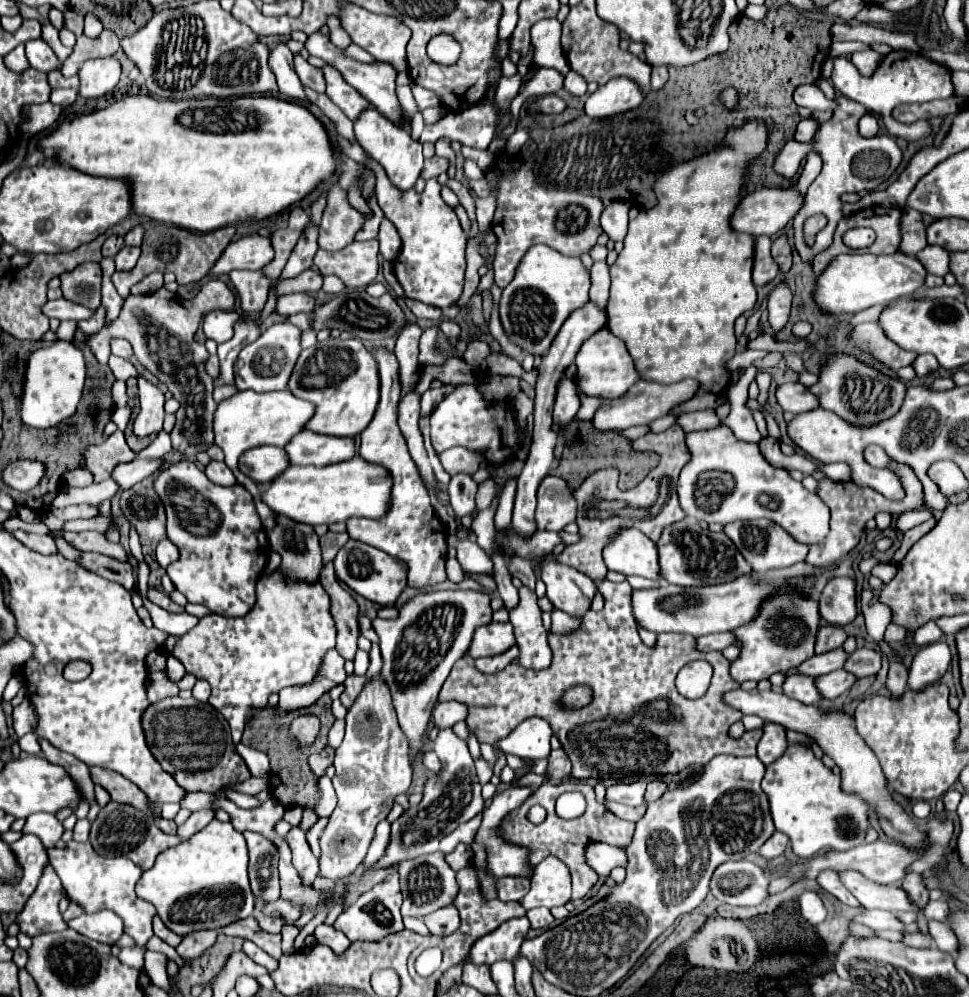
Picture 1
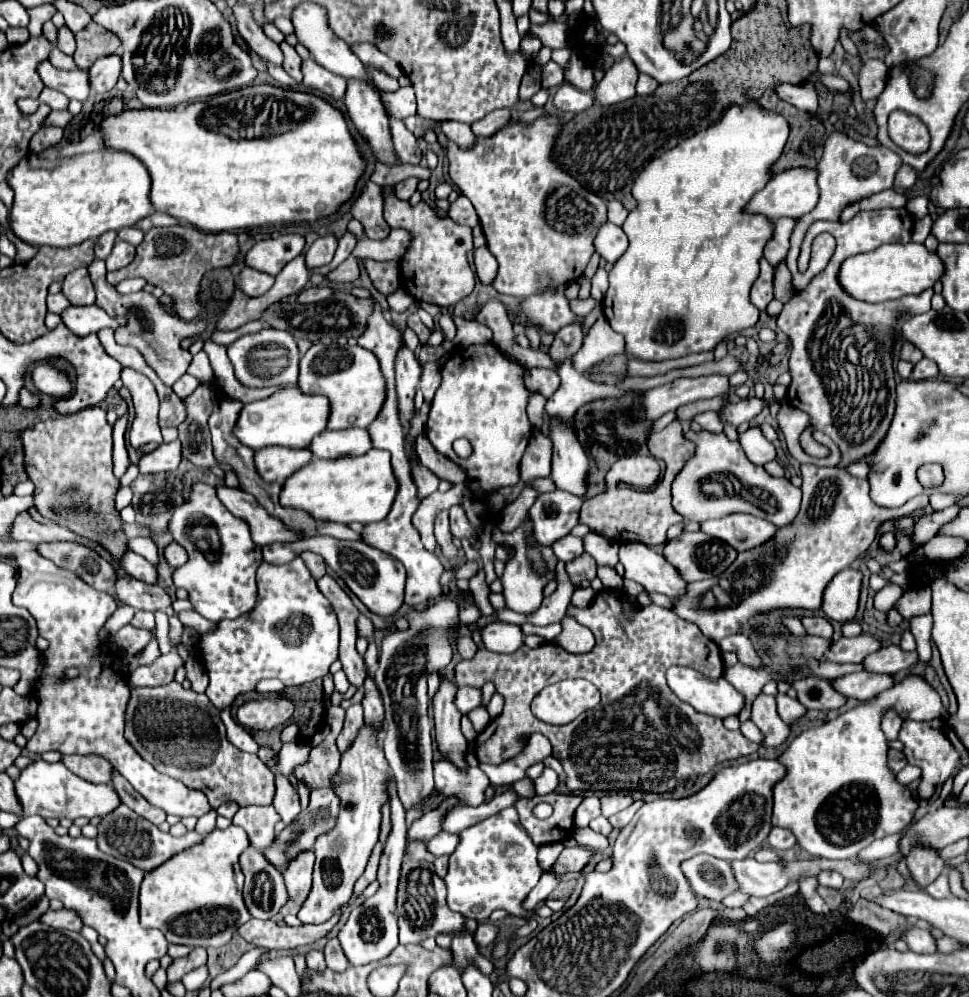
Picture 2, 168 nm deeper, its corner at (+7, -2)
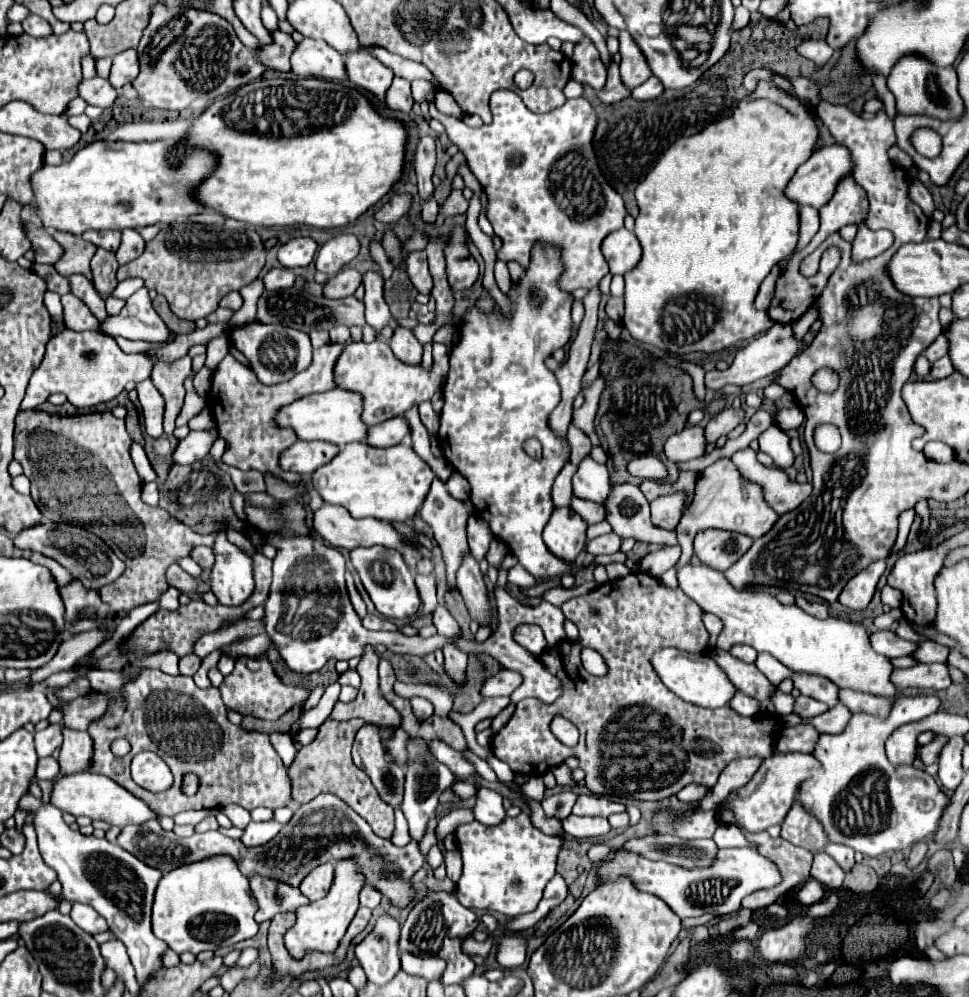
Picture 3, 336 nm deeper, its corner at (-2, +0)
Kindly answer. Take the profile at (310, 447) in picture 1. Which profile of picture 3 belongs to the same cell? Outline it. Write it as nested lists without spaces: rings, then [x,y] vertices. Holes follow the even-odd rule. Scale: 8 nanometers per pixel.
[[[393,417],[389,421],[383,421],[381,425],[369,427],[367,443],[375,447],[393,447],[393,445],[399,445],[403,439],[407,439],[409,433],[411,429],[405,417]]]

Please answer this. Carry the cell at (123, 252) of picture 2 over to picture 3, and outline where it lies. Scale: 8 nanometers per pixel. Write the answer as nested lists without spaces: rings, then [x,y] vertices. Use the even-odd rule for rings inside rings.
[[[125,229],[123,231],[123,239],[121,239],[121,247],[117,249],[119,265],[125,265],[125,263],[137,259],[143,253],[143,249],[145,249],[143,237],[133,229]]]

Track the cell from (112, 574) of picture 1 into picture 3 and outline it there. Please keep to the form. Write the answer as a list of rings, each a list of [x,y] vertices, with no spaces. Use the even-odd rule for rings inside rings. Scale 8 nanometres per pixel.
[[[45,521],[43,525],[33,525],[29,529],[23,529],[13,539],[13,543],[19,549],[39,551],[39,553],[55,559],[73,577],[77,577],[87,589],[99,589],[107,583],[113,583],[125,571],[125,563],[109,549],[109,545],[81,525],[65,525],[65,523],[47,523]]]

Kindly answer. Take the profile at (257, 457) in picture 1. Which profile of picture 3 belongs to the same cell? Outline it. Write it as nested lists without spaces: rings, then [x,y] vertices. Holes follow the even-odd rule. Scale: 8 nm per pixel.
[[[297,441],[289,449],[285,449],[279,457],[281,467],[285,471],[297,471],[301,475],[311,475],[317,467],[325,465],[339,453],[337,445],[329,445],[327,441]]]

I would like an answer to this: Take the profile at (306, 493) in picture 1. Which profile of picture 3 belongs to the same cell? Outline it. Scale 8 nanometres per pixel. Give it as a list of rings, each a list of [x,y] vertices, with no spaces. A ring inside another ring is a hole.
[[[349,443],[337,457],[313,473],[313,485],[325,503],[343,505],[353,517],[409,521],[421,509],[435,479],[433,469],[409,445],[377,449],[367,443]]]

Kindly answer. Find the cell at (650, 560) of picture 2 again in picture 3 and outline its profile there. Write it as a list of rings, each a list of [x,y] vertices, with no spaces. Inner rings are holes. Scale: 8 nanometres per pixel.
[[[685,565],[677,573],[679,587],[701,609],[717,615],[723,621],[723,631],[717,637],[717,649],[729,651],[737,643],[751,645],[759,653],[769,653],[793,673],[821,675],[833,681],[839,689],[853,689],[879,697],[897,697],[901,691],[891,683],[893,663],[879,655],[869,645],[869,633],[861,623],[851,623],[841,617],[817,619],[797,605],[783,605],[773,595],[751,589],[733,589],[721,571],[705,565]]]

